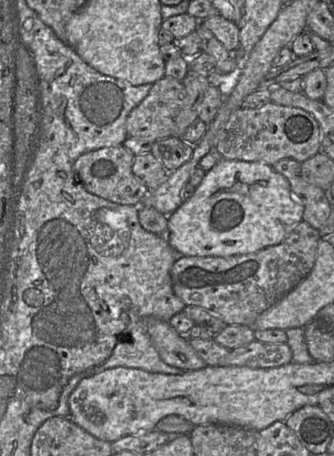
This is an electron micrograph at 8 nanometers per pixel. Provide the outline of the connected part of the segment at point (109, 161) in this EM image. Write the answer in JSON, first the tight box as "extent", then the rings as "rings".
{"extent":[73,145,150,206],"rings":[[[123,145],[103,147],[79,156],[73,168],[78,179],[90,193],[114,203],[137,206],[142,204],[150,190],[133,172],[134,157],[135,155]]]}

